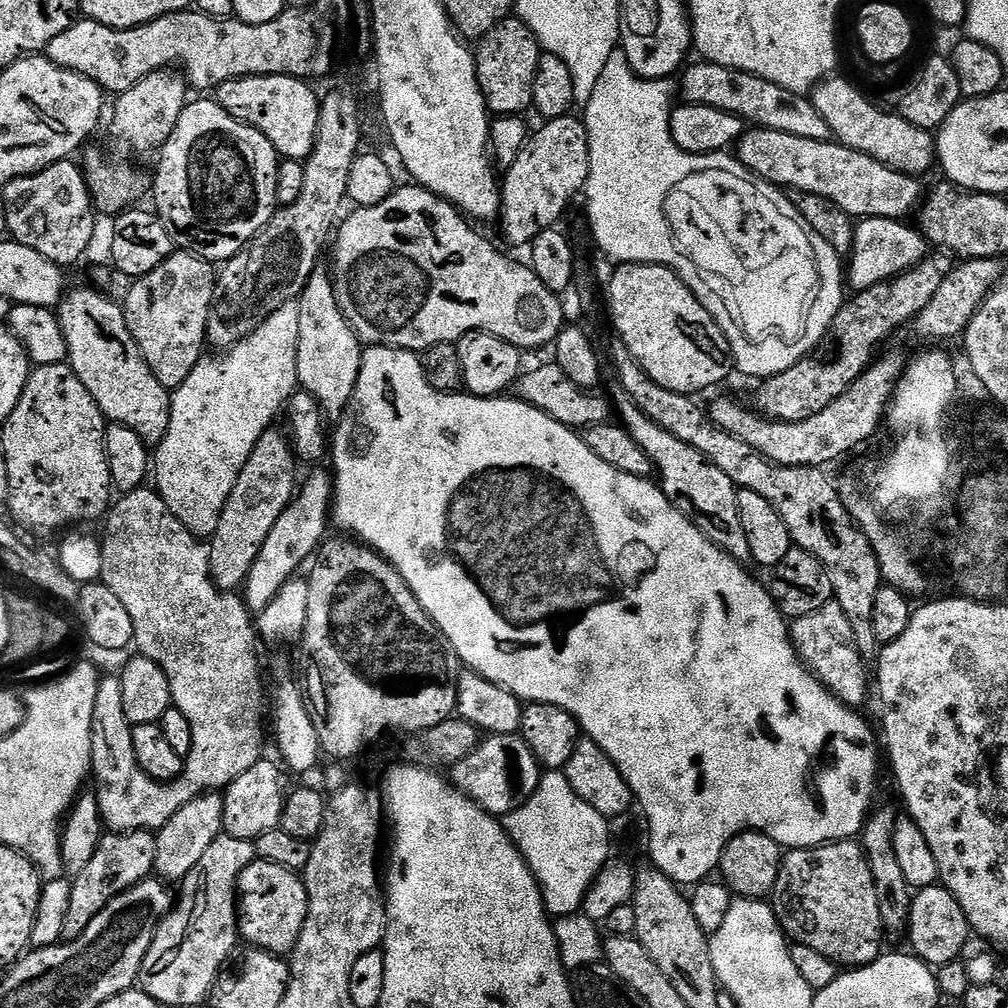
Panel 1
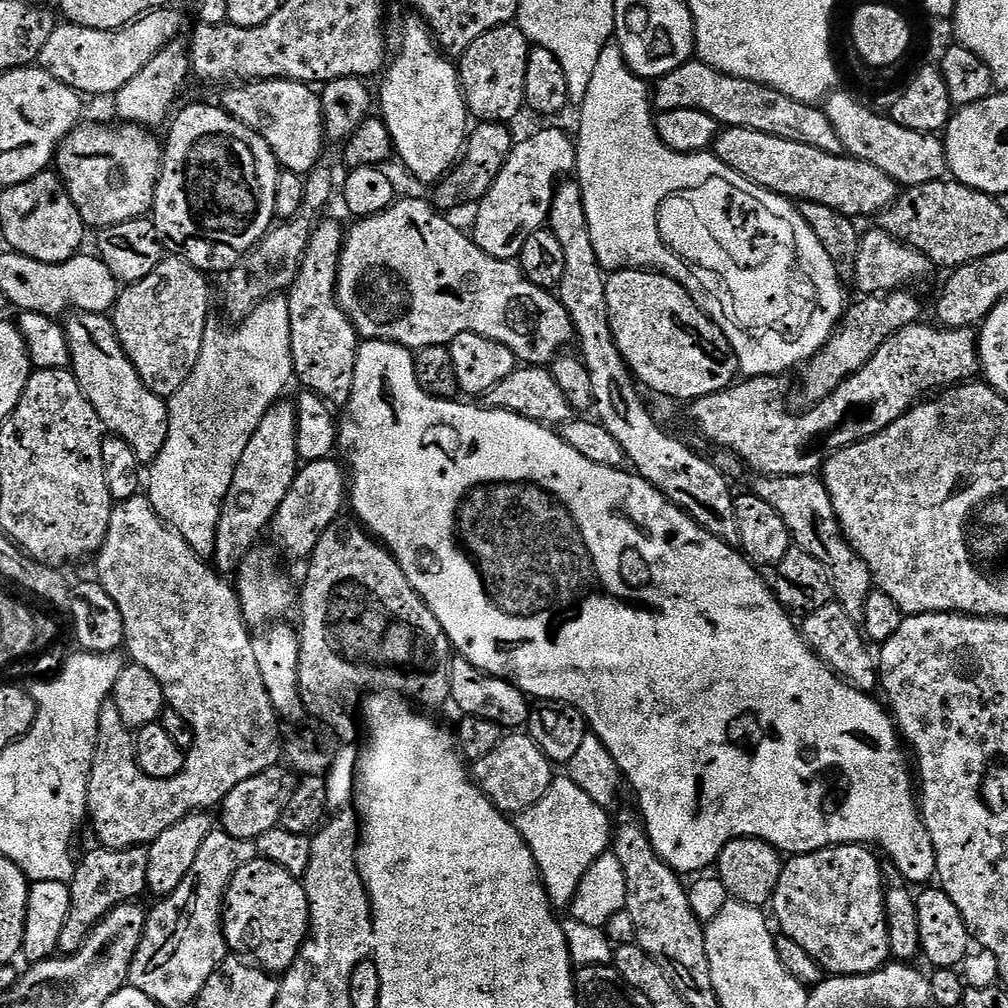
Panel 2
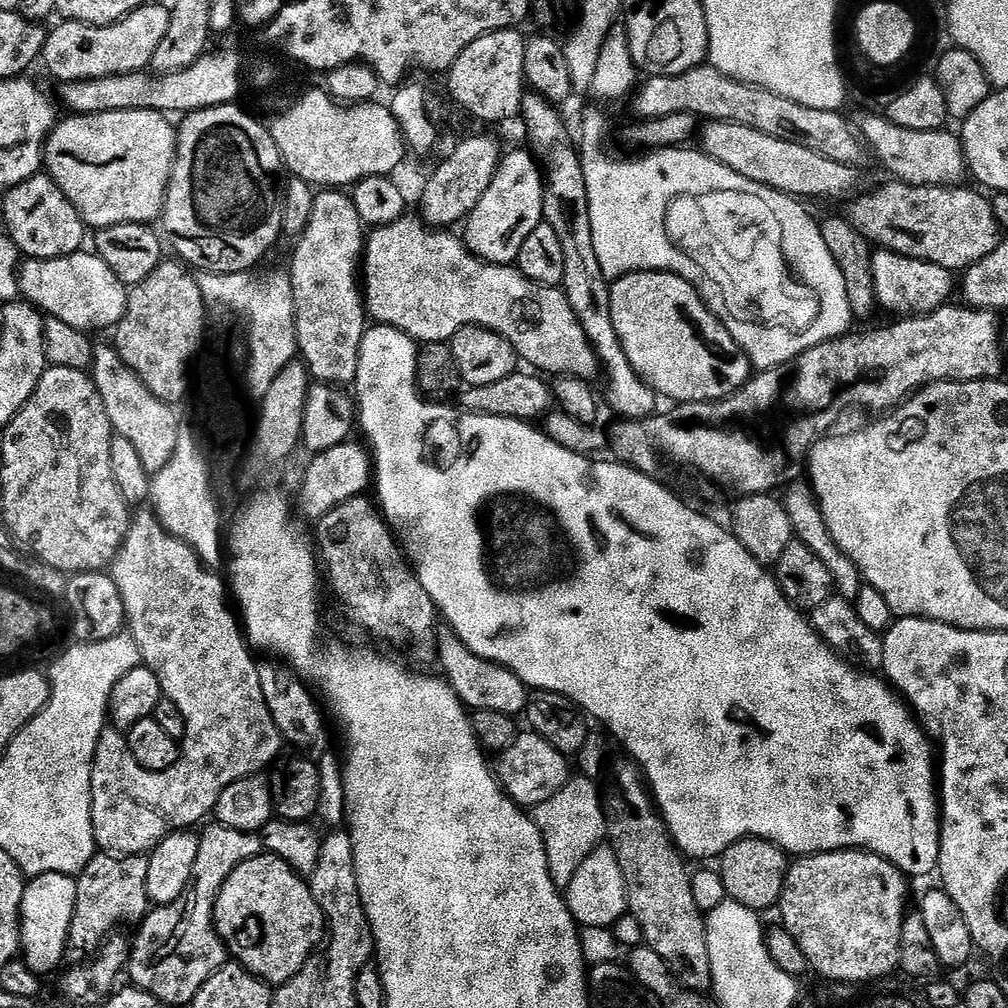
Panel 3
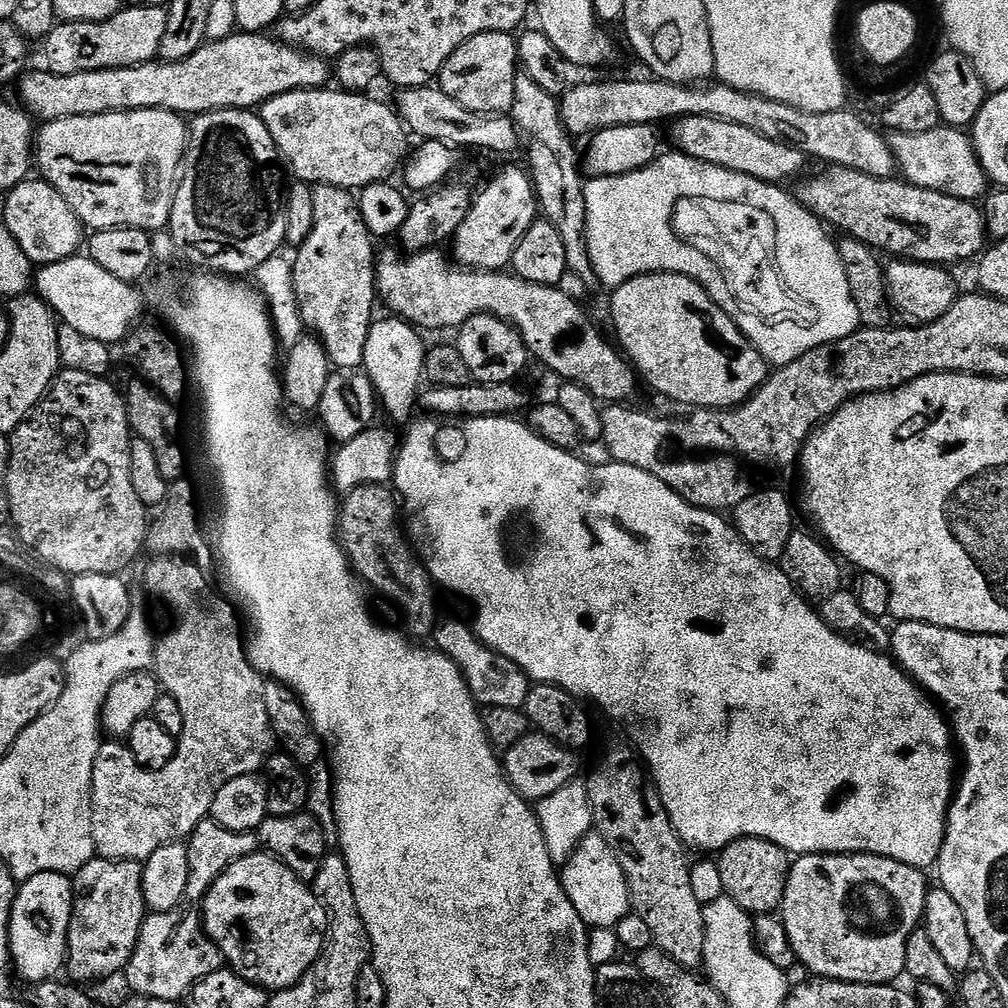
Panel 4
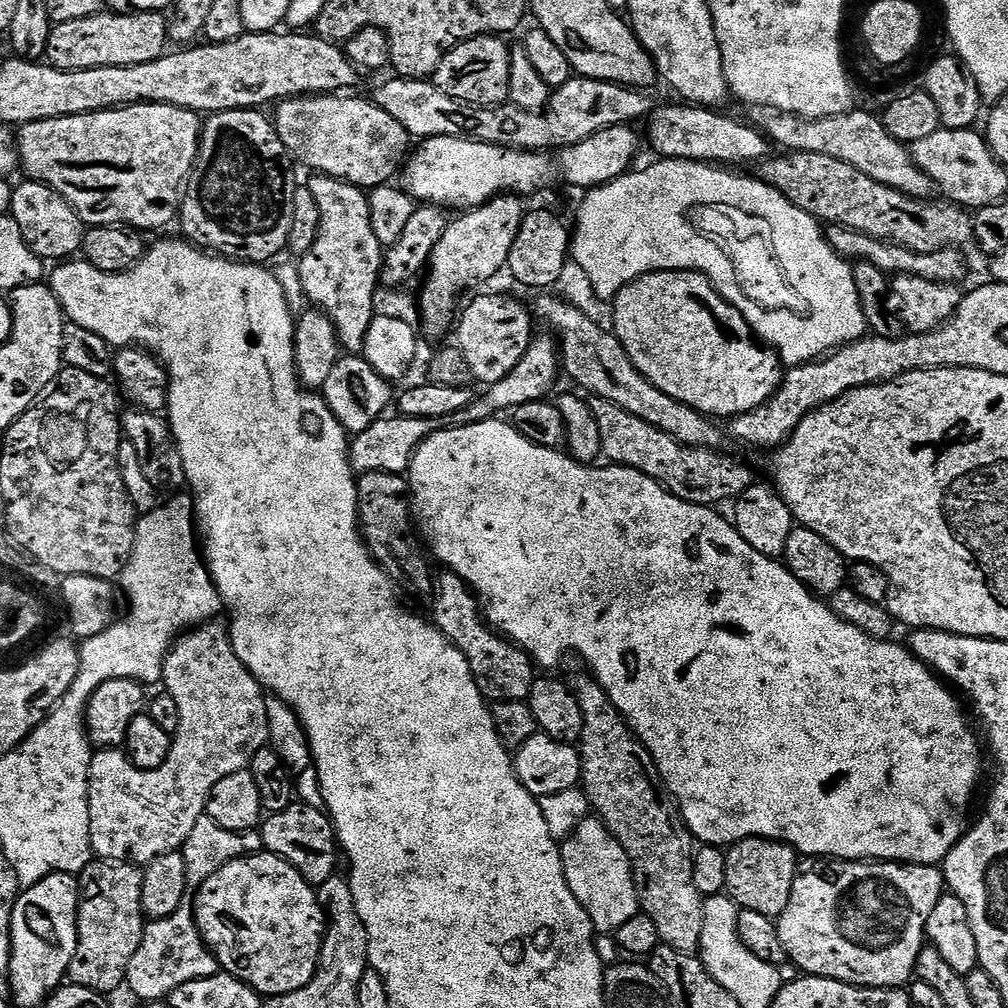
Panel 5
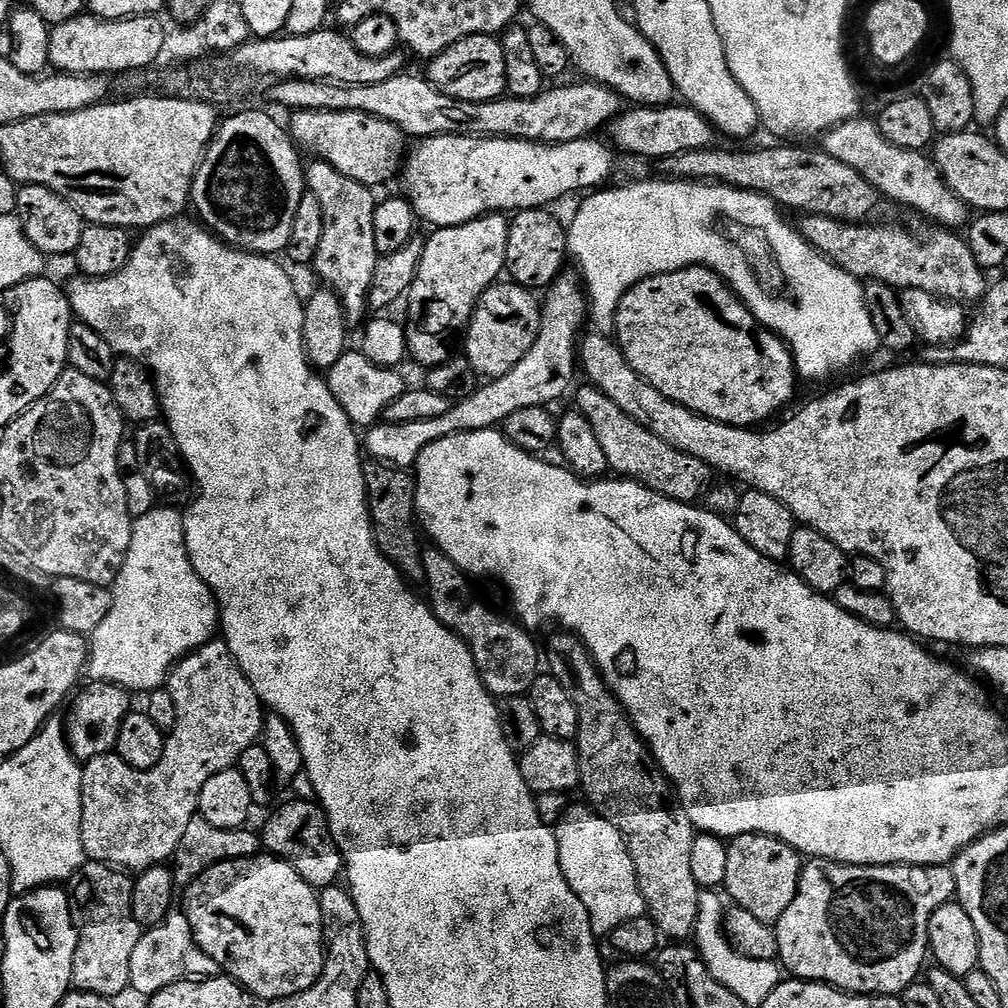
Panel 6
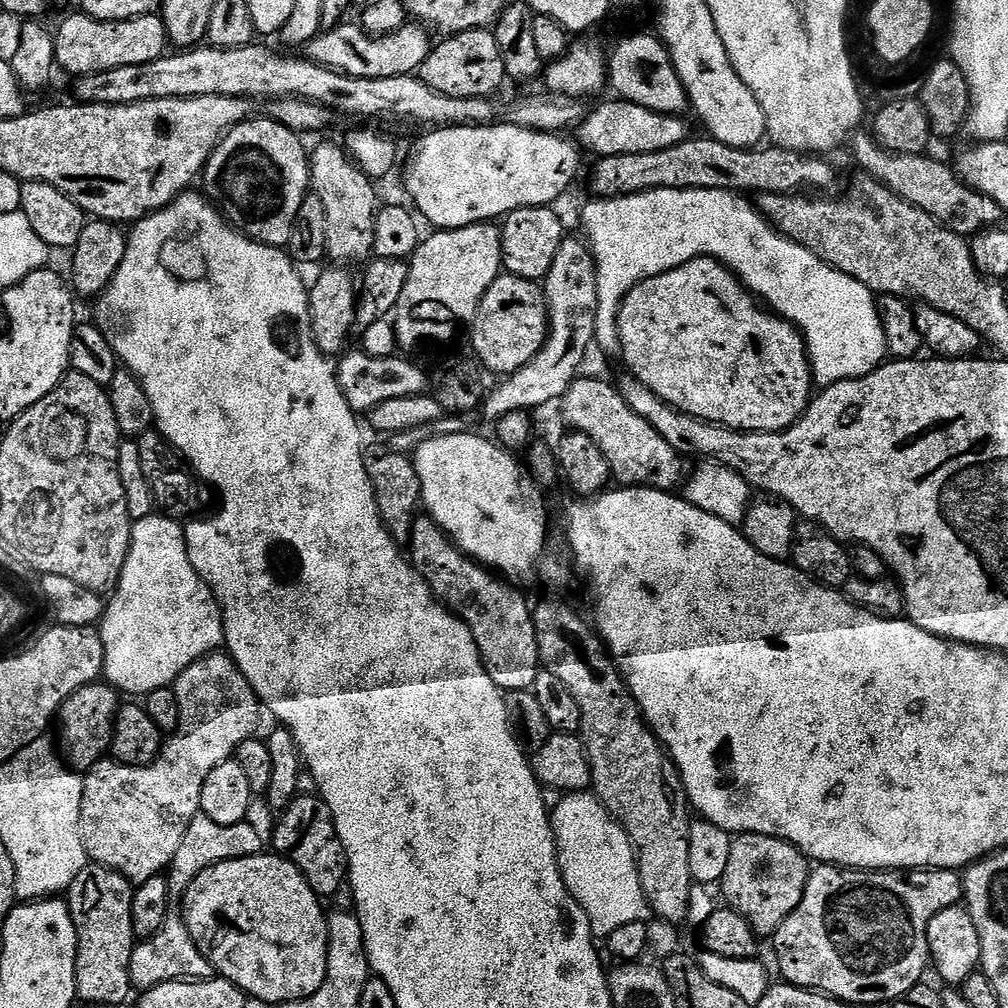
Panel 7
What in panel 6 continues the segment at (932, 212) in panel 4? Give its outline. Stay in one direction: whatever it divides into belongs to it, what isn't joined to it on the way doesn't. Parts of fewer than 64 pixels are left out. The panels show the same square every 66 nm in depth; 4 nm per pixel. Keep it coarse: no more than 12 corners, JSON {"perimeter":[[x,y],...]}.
{"perimeter":[[713,146],[659,175],[715,182],[781,209],[864,222],[878,193],[816,148]]}

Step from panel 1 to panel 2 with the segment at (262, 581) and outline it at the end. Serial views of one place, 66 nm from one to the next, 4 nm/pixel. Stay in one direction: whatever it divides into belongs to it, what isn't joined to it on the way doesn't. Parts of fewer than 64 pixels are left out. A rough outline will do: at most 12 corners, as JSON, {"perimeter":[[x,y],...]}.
{"perimeter":[[336,458],[297,471],[270,536],[307,561],[350,496]]}

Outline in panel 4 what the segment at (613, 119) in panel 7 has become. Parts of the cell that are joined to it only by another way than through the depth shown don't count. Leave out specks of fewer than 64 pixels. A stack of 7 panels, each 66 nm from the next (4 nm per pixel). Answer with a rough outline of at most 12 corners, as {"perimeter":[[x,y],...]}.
{"perimeter":[[684,116],[677,153],[780,186],[798,150],[718,118]]}

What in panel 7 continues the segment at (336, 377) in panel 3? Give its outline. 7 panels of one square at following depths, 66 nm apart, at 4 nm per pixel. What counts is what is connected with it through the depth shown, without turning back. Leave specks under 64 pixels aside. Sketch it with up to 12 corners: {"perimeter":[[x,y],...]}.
{"perimeter":[[336,144],[311,149],[327,259],[373,255],[373,177]]}

